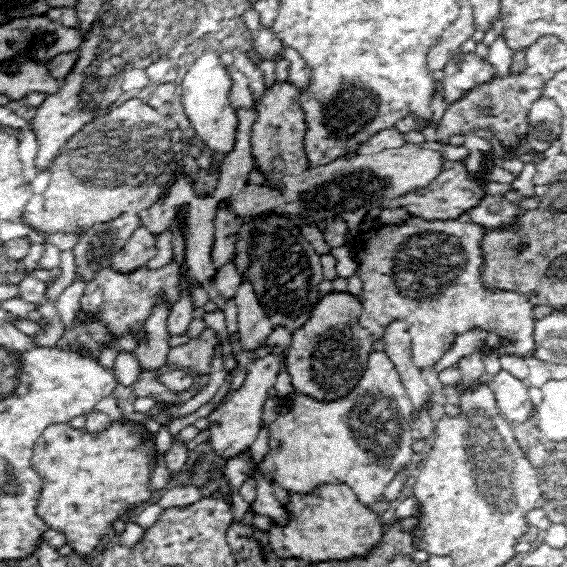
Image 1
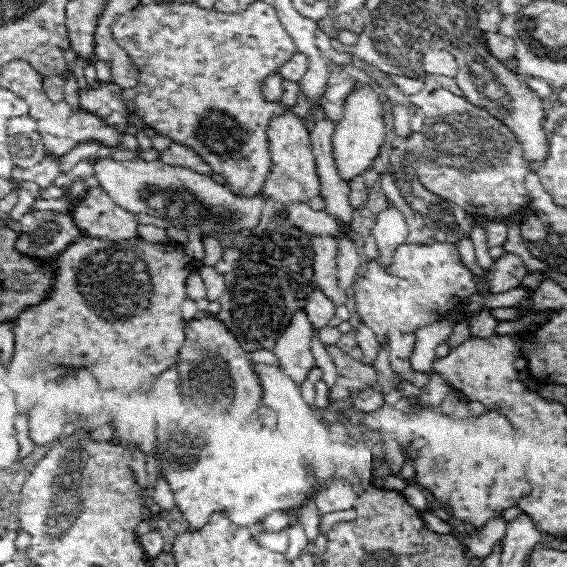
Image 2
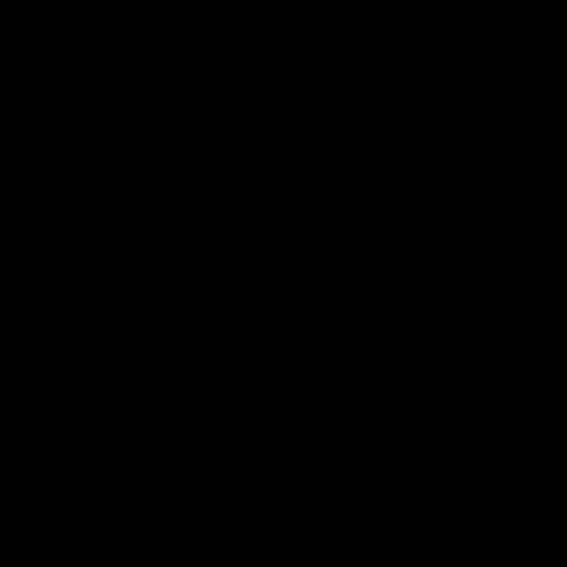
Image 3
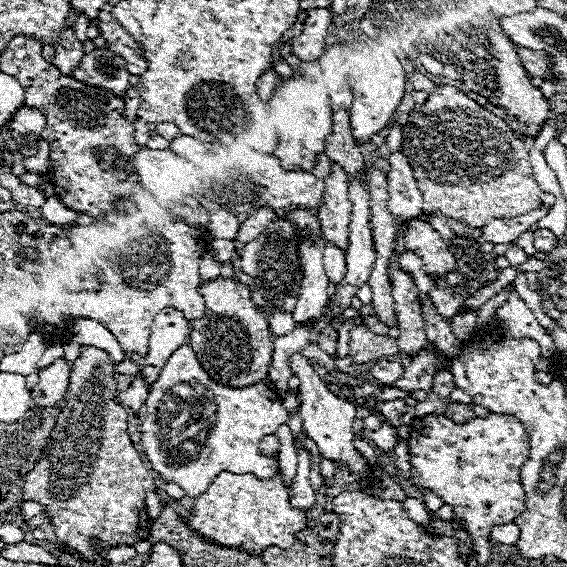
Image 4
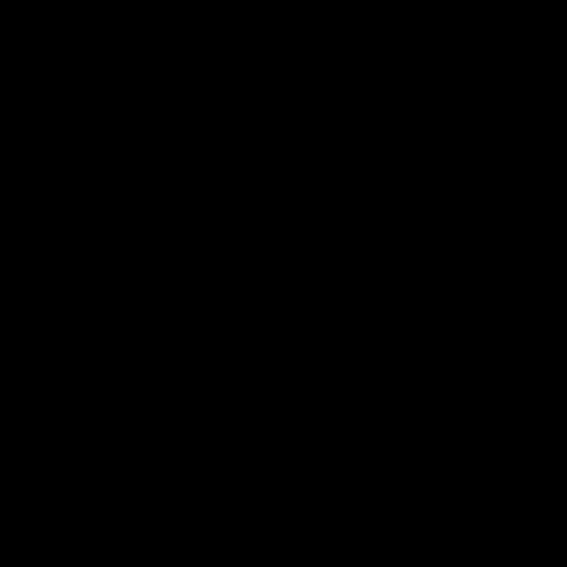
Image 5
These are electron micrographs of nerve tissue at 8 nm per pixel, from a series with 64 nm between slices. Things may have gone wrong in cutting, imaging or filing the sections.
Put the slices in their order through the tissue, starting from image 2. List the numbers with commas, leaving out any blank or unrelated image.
2, 1, 4

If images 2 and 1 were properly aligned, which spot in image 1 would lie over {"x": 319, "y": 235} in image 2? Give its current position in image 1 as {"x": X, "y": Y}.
{"x": 227, "y": 219}

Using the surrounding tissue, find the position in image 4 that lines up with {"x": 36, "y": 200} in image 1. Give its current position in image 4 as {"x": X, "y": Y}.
{"x": 549, "y": 196}

